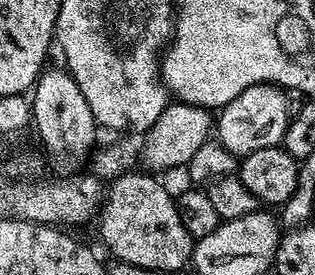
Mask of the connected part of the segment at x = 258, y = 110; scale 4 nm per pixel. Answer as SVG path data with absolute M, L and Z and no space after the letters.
M269 82L254 84L246 88L246 92L238 92L238 96L230 100L230 104L221 106L218 111L214 122L215 141L237 156L258 152L258 148L281 145L289 120L286 112L287 100L287 93L281 87L271 86Z

